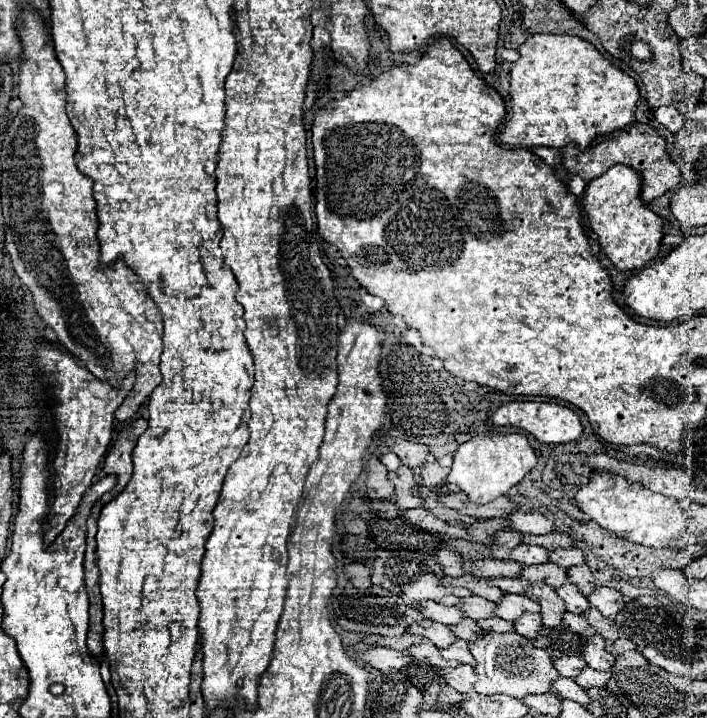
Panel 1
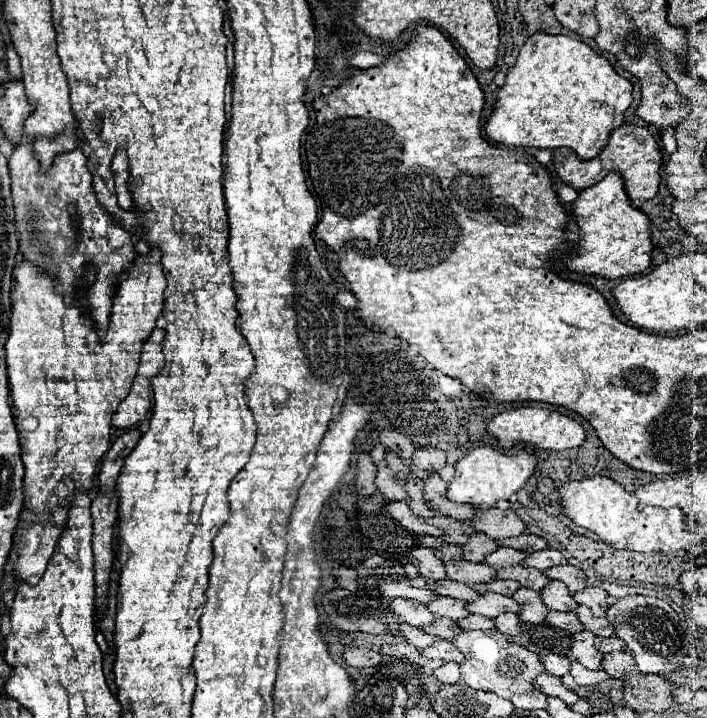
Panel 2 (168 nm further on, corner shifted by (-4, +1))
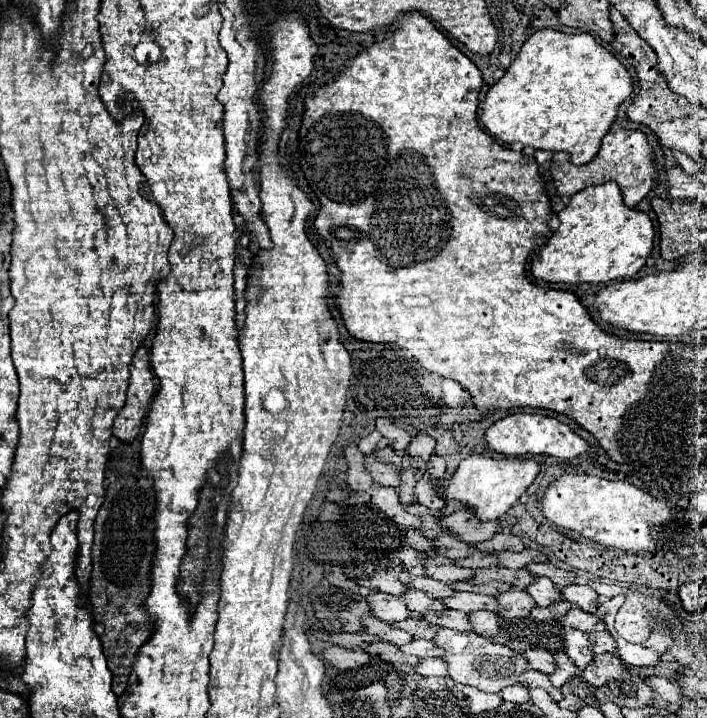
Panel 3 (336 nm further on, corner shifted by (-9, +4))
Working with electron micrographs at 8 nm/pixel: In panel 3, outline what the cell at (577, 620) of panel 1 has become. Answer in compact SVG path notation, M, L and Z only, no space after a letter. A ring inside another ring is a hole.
M557 601L557 603L551 603L549 607L535 607L535 609L531 611L531 617L533 617L533 619L539 619L539 621L557 621L557 619L563 617L569 609L571 609L571 603L567 603L567 601Z

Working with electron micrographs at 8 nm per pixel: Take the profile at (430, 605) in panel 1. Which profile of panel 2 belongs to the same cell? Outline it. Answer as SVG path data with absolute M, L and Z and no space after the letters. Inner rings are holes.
M394 598L390 602L390 608L398 614L398 622L408 622L412 626L426 626L436 620L436 616L420 602L416 600L404 600L404 598Z

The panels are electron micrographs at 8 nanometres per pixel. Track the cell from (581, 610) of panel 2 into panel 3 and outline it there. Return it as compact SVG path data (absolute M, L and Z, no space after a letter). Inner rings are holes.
M573 607L565 613L565 617L559 619L561 625L565 627L573 627L573 629L579 629L579 631L601 631L603 629L603 623L599 623L599 619L595 619L591 613L585 613L581 611L579 607Z

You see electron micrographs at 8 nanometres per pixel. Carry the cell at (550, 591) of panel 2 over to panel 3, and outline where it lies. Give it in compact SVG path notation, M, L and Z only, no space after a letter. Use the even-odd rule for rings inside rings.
M535 577L533 583L529 583L525 591L533 597L535 605L541 605L541 607L547 607L547 605L559 601L559 591L547 577Z

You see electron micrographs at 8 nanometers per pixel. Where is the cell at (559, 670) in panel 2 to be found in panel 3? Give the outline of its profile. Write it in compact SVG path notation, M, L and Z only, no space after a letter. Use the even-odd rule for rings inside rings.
M527 649L523 651L523 657L527 659L529 667L535 669L535 671L541 671L541 673L551 673L555 671L555 663L553 663L553 655L545 649Z

